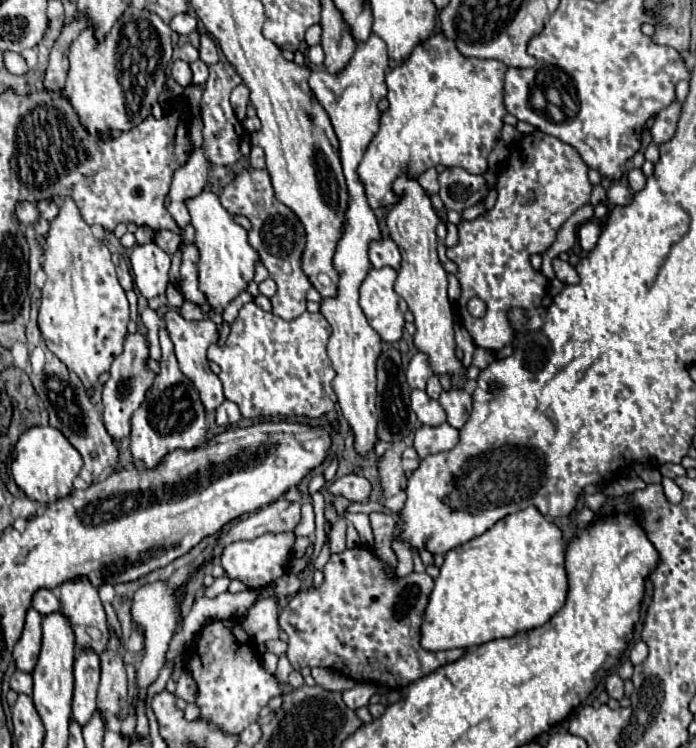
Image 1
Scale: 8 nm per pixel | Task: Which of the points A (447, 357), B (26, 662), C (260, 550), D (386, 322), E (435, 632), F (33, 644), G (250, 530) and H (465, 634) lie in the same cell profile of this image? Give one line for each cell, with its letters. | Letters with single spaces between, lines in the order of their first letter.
A
B F
C
D
E H
G

